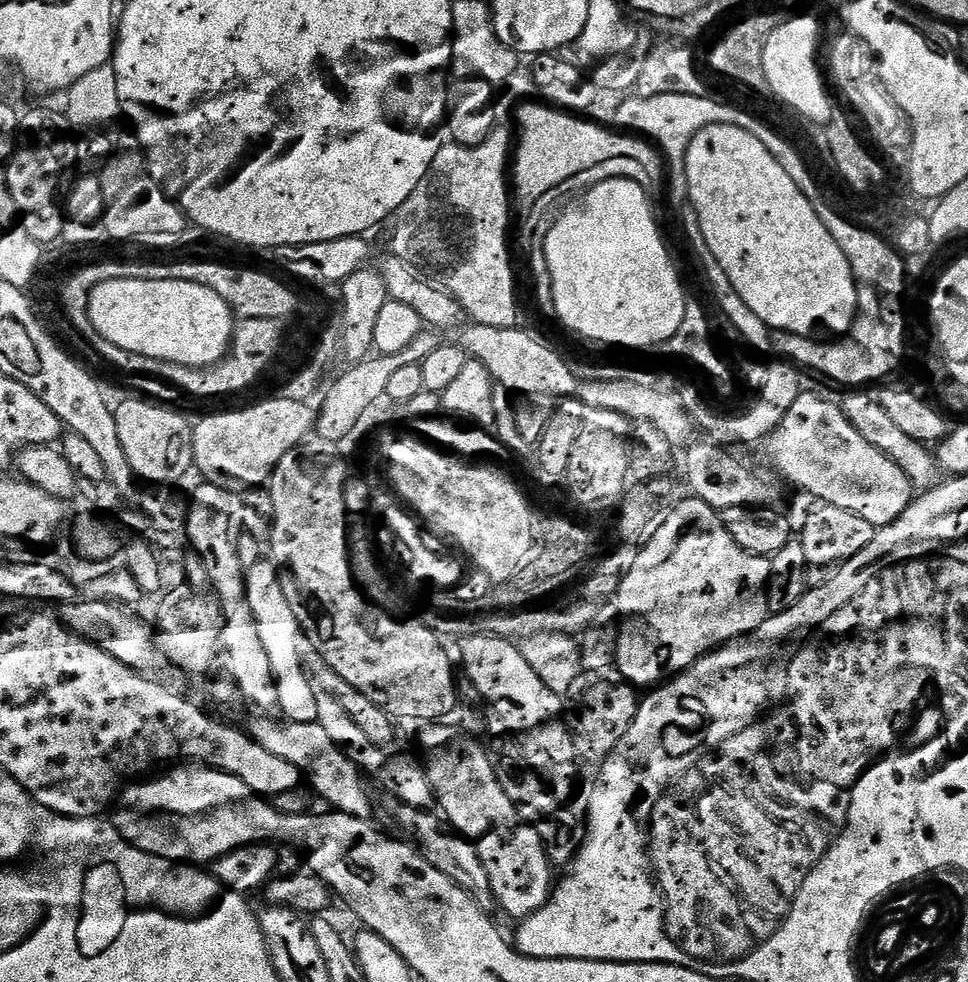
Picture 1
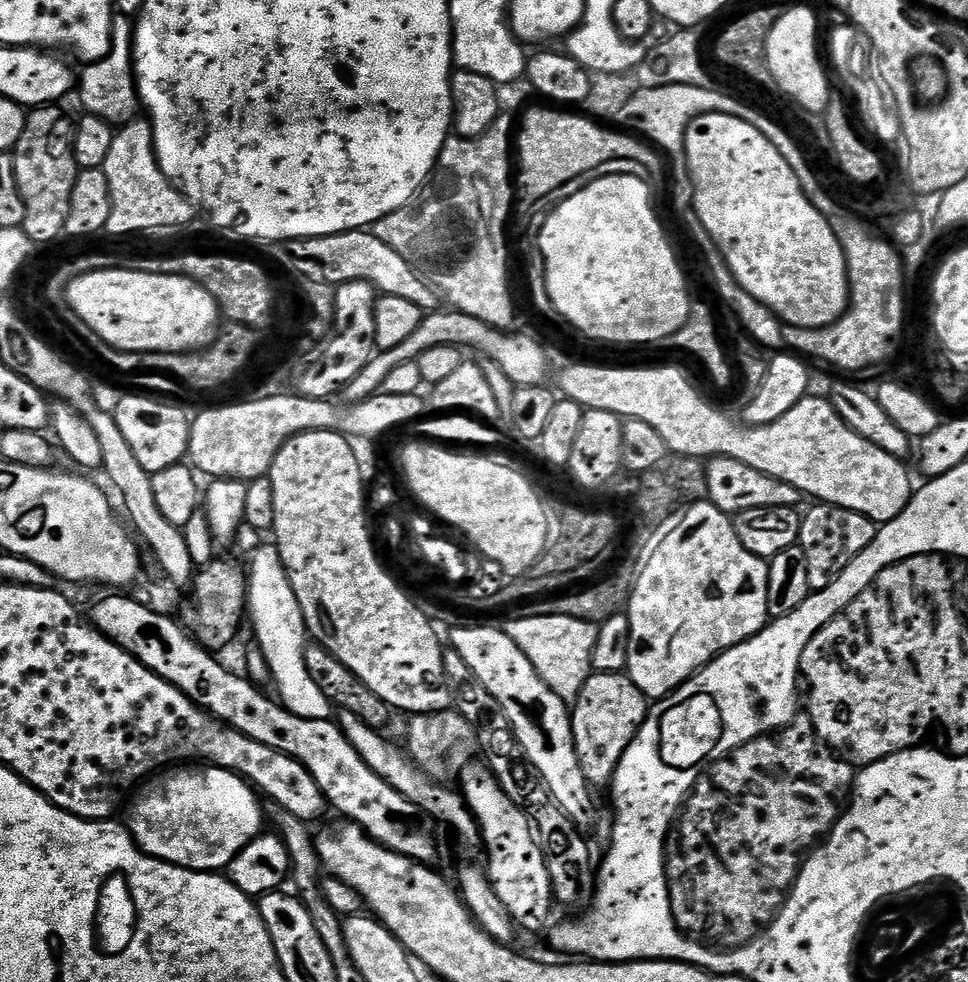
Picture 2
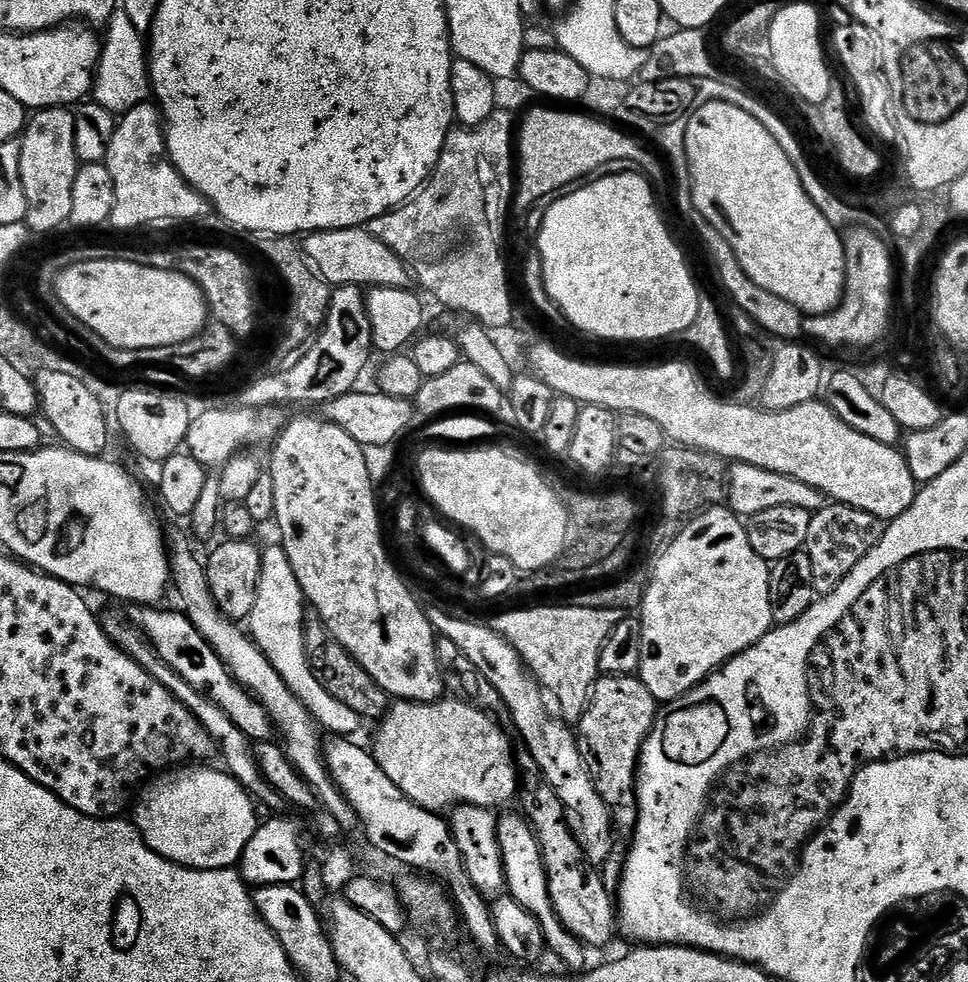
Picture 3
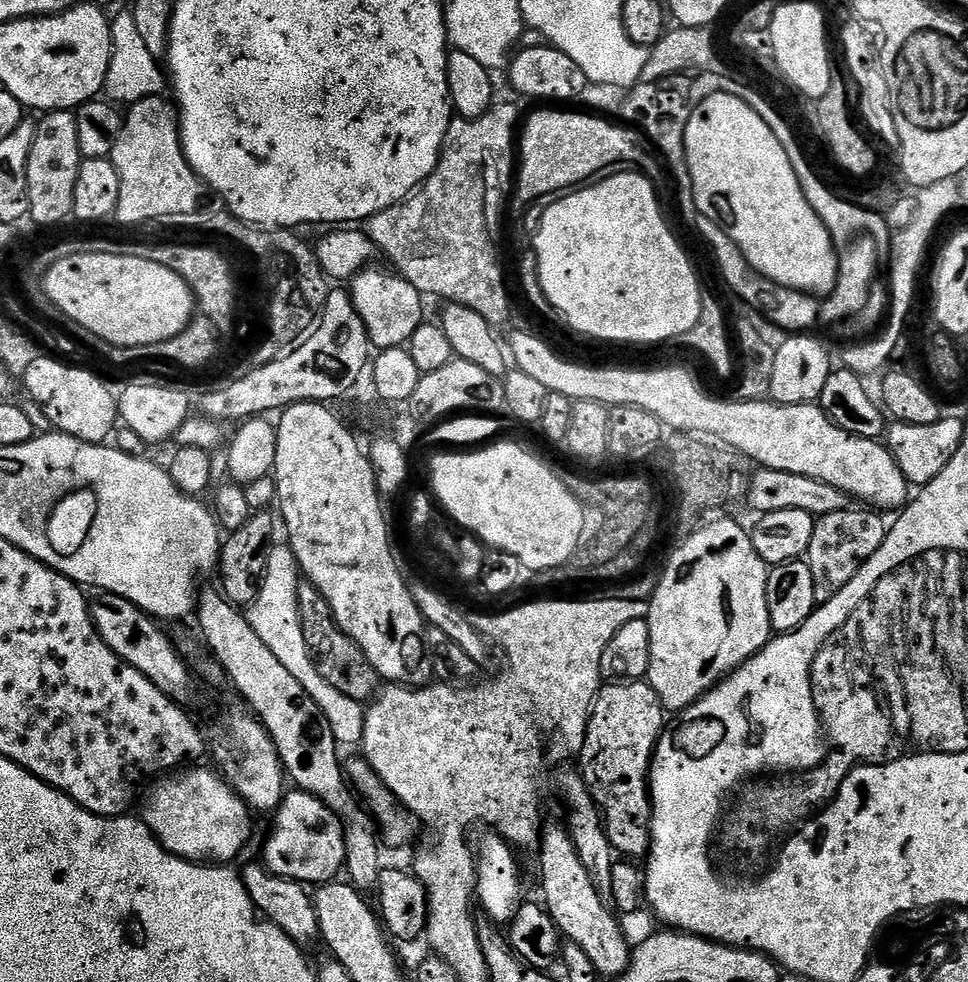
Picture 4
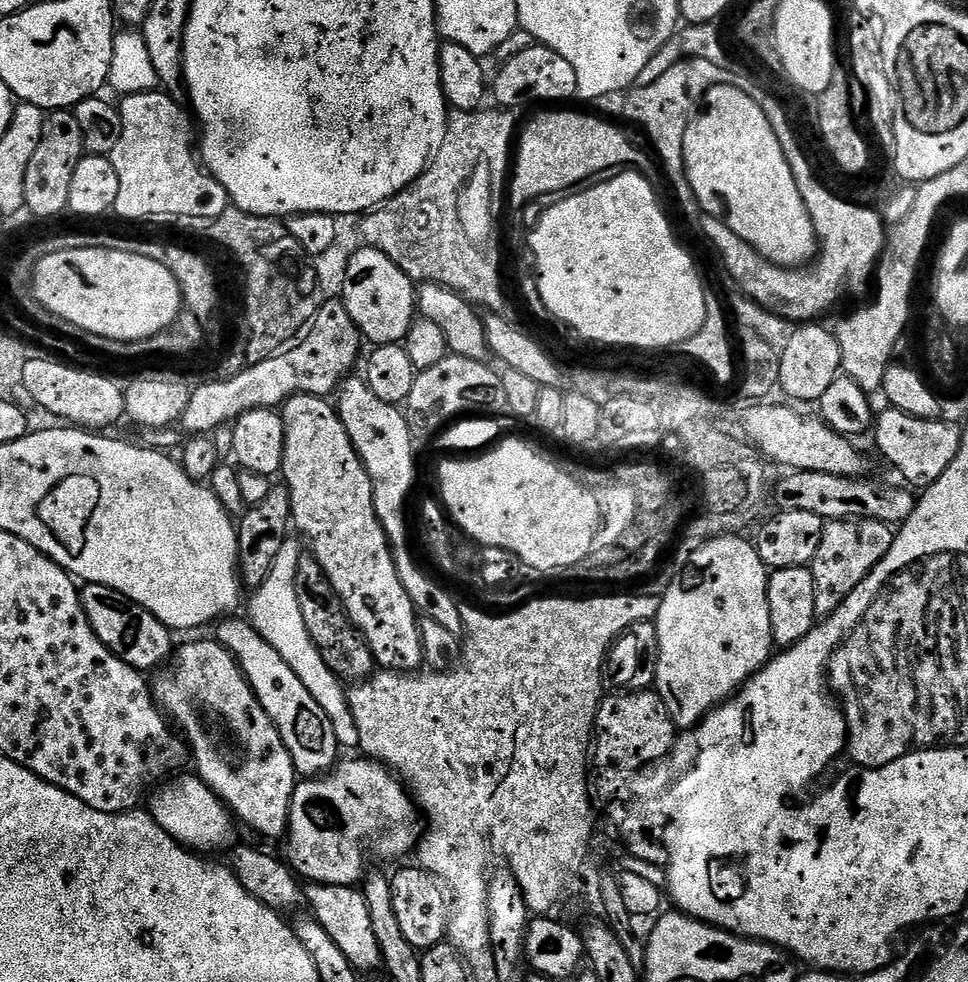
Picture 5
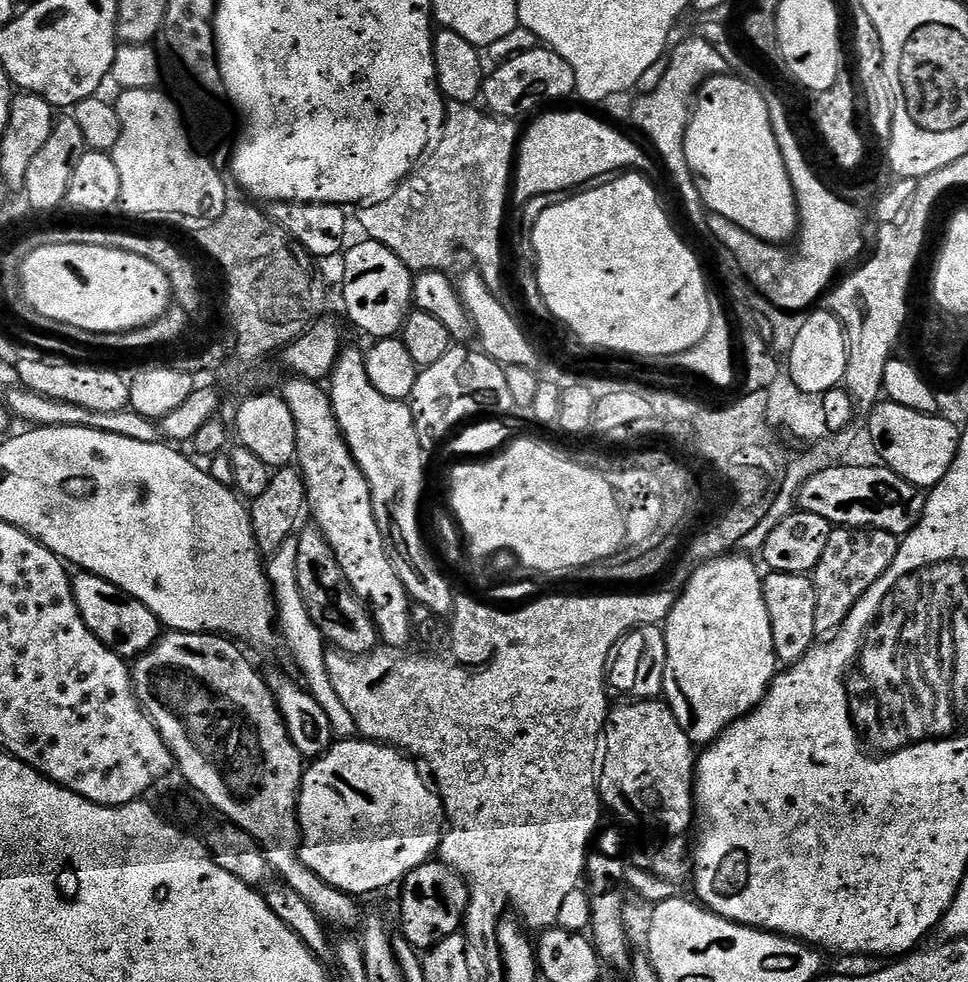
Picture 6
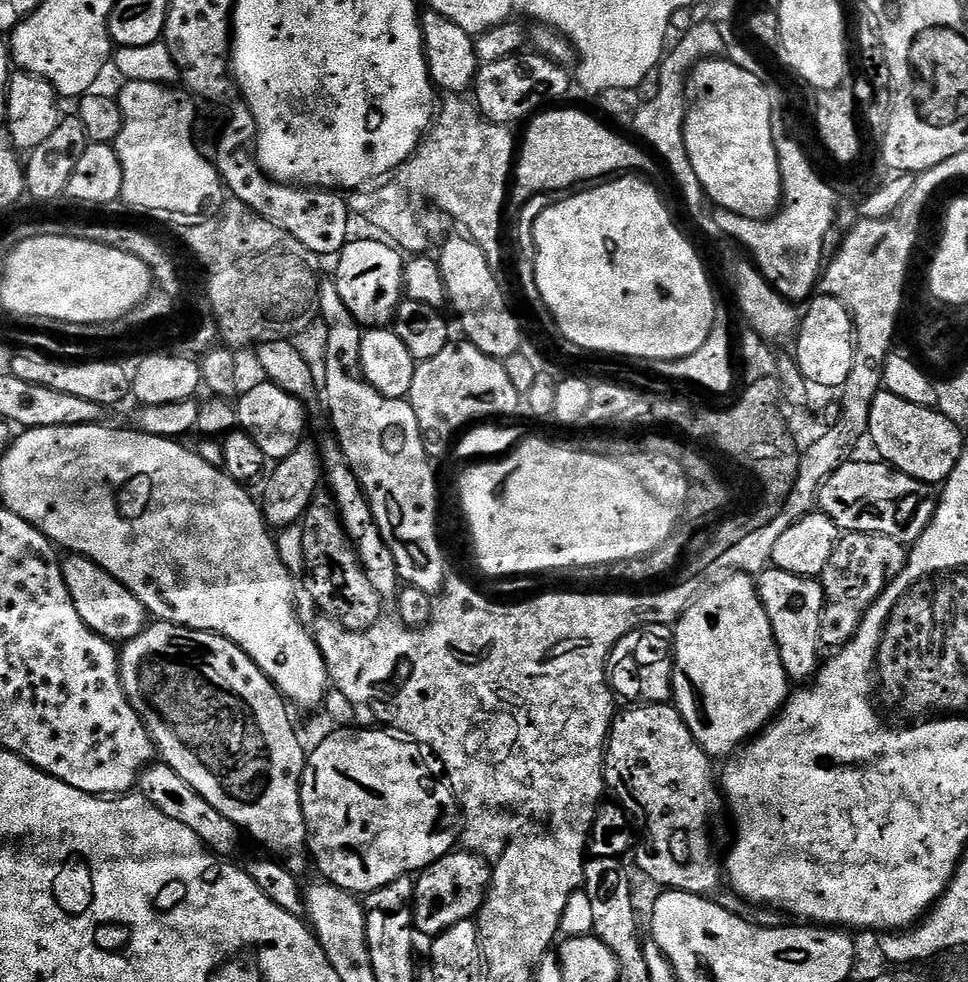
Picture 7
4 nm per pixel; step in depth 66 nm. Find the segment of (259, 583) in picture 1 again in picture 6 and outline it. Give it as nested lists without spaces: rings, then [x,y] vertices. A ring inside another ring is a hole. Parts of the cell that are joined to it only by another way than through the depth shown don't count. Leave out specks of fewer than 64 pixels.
[[[290,538],[282,542],[282,546],[267,561],[266,571],[268,583],[274,597],[274,612],[278,617],[278,632],[288,643],[290,651],[296,655],[296,664],[304,671],[307,687],[312,696],[317,700],[318,705],[326,712],[326,717],[332,723],[332,731],[337,737],[352,738],[357,735],[356,723],[351,716],[350,710],[342,706],[342,698],[334,694],[334,686],[328,681],[328,671],[326,670],[326,641],[324,635],[318,630],[318,626],[310,618],[306,610],[306,602],[302,602],[302,594],[298,590],[298,542],[295,538]]]

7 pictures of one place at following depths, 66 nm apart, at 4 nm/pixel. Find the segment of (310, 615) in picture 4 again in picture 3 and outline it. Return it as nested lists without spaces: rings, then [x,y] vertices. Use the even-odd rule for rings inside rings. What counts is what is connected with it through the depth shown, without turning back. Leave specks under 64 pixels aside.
[[[319,618],[305,619],[304,645],[306,662],[310,662],[314,678],[318,678],[318,682],[322,682],[325,690],[334,694],[334,698],[338,698],[342,706],[350,706],[350,710],[360,715],[364,722],[376,722],[383,717],[390,707],[390,697],[384,693],[382,686],[378,686],[378,682],[374,682],[374,678],[370,678],[370,674],[366,674],[366,670],[362,670],[362,666],[358,666],[355,658],[332,637],[330,630],[326,630]]]

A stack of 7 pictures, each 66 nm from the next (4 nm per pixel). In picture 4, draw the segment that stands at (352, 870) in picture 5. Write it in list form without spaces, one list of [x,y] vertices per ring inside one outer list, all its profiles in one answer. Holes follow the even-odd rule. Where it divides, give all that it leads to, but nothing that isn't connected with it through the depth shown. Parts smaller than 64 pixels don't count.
[[[292,790],[280,802],[274,813],[276,821],[264,844],[262,863],[268,871],[282,879],[308,886],[323,886],[341,874],[347,858],[344,845],[344,826],[318,797],[301,790]]]

